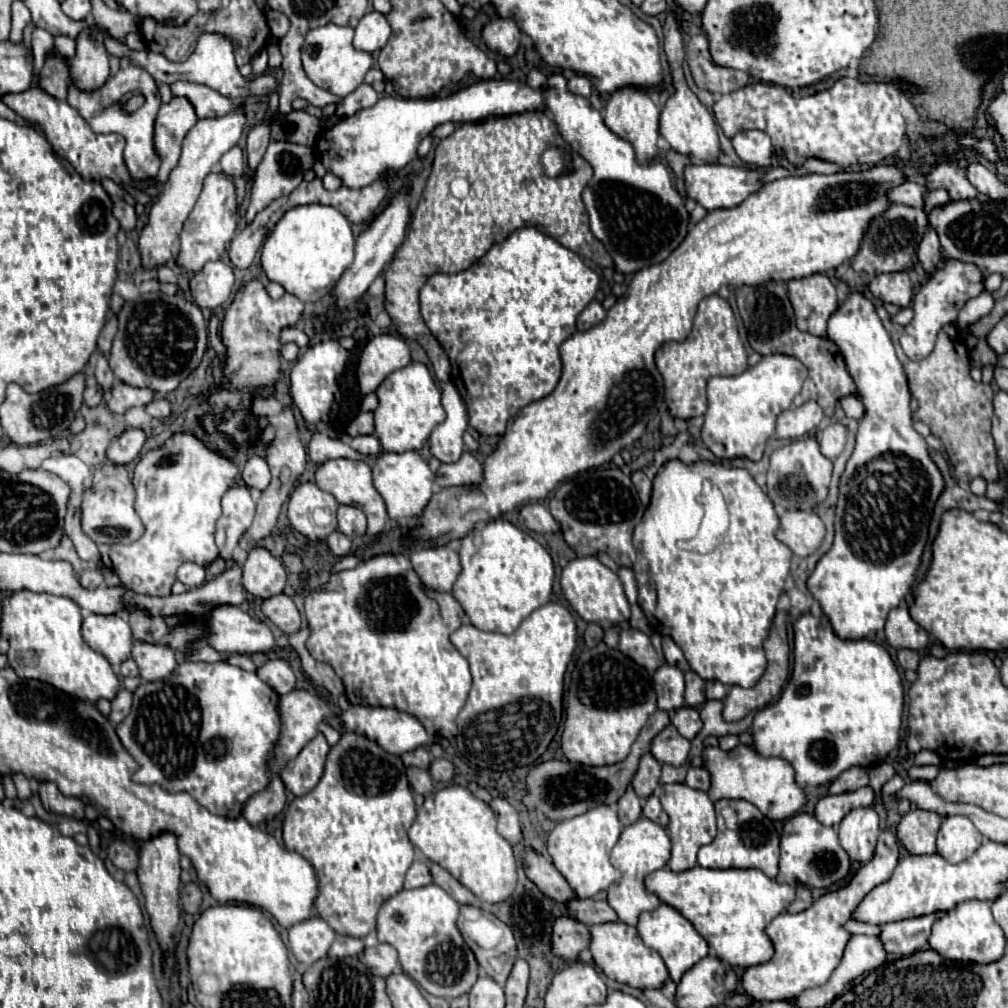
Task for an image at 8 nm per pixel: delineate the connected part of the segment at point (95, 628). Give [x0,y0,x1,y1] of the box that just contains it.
[82,613,132,669]

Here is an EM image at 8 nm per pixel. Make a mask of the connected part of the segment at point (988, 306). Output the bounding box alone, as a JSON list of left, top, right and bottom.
[958,291,994,327]

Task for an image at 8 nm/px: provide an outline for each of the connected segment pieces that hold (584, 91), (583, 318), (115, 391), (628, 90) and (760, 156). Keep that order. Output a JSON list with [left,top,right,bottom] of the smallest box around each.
[[568,75,592,97],[578,301,606,331],[106,381,154,415],[604,85,660,163],[732,131,772,167]]

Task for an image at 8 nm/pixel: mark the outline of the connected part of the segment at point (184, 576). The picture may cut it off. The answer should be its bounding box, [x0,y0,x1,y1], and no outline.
[178,563,206,589]

